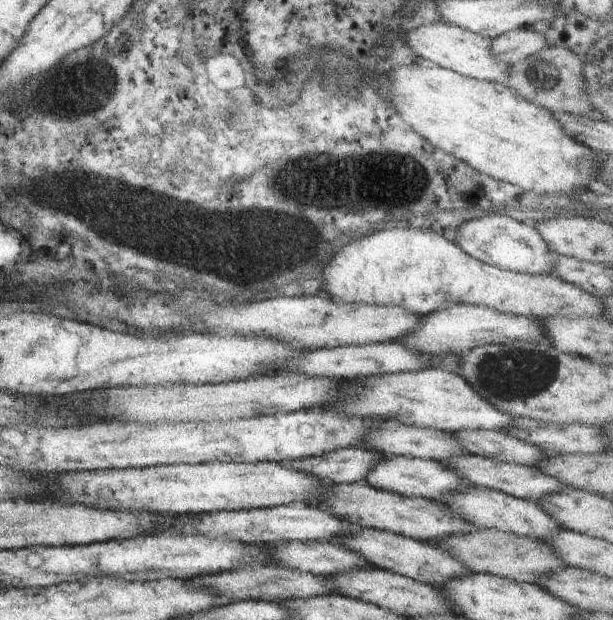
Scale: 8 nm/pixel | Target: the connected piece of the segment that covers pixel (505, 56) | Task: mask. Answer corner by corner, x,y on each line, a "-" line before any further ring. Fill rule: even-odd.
522,27
495,37
491,43
491,52
499,62
511,66
546,46
548,45
542,34

